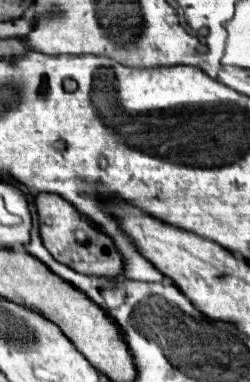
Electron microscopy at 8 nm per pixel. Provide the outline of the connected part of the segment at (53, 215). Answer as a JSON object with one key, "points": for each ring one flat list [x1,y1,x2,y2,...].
{"points":[[36,194,34,204,38,212,38,228,42,244,58,262,90,276,122,274,122,256,118,256,118,250,114,248,112,240,106,234,98,232,86,218,82,218,72,204,66,204,66,200,54,194]]}

